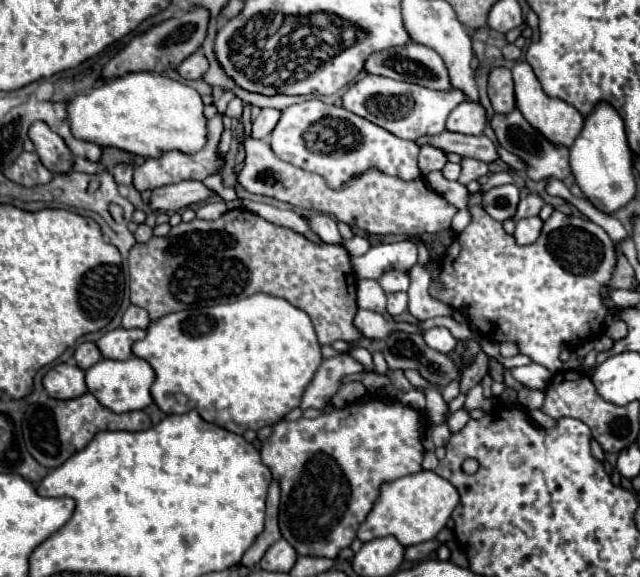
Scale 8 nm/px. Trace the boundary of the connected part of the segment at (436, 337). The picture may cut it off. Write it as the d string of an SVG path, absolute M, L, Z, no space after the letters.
M431 328L423 334L425 344L441 354L449 354L451 350L457 348L457 338L447 330L447 328Z

